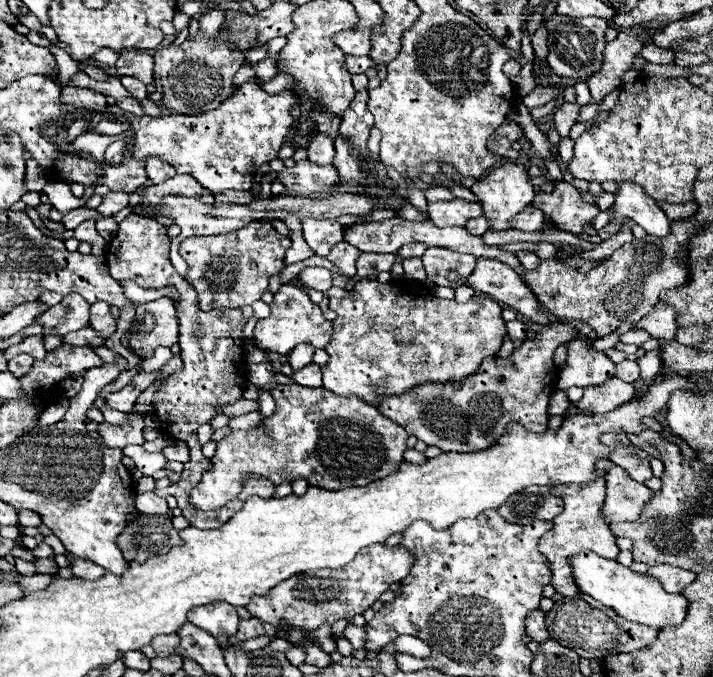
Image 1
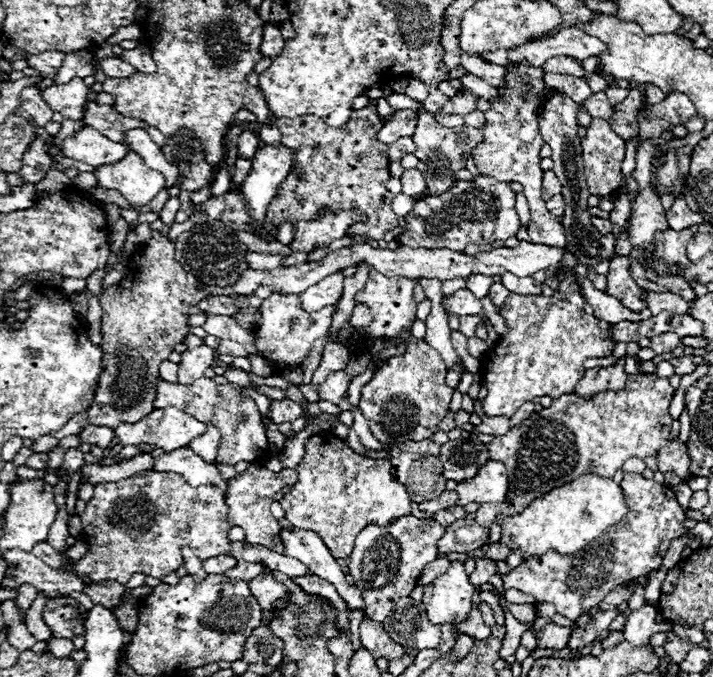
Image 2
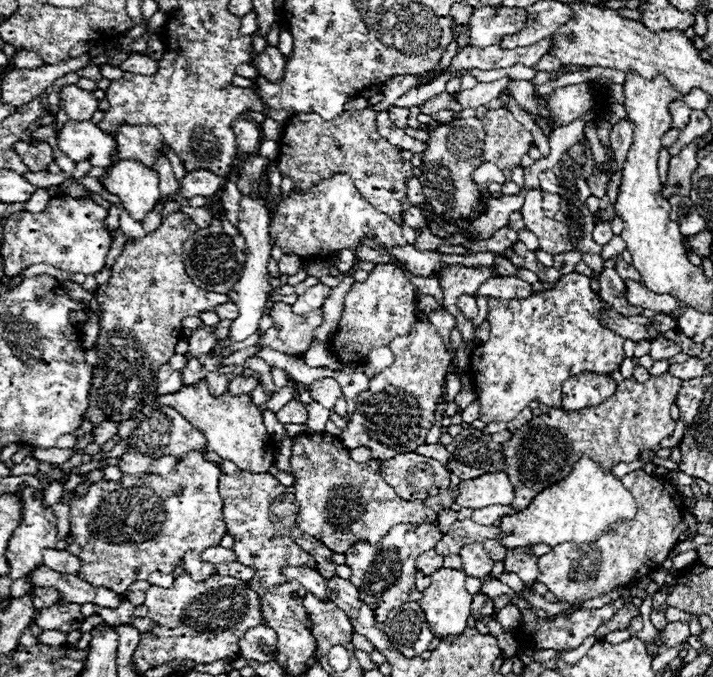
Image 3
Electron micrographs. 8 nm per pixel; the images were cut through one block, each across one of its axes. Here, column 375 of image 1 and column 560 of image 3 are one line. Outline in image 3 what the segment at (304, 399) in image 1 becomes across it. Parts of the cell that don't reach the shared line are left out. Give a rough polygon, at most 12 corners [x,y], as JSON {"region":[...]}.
{"region":[[680,378],[622,380],[600,406],[534,416],[502,444],[522,512],[582,456],[606,472],[674,432]]}

